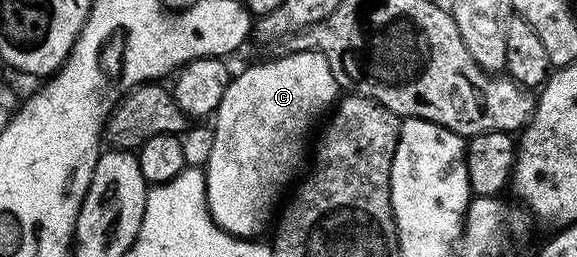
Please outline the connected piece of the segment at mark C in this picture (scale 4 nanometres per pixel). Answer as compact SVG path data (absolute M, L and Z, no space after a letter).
M317 50L285 52L282 58L277 58L274 62L261 62L258 66L247 67L238 78L236 75L236 77L230 81L227 92L223 96L223 100L219 104L215 115L213 143L211 144L211 160L207 160L207 164L203 168L205 172L205 205L209 207L209 215L212 216L214 224L217 225L220 230L225 231L226 234L233 234L236 238L253 240L261 236L261 233L265 230L265 225L269 222L269 217L271 217L270 222L274 217L273 205L280 200L281 193L285 190L285 185L287 185L289 181L291 181L290 183L294 181L293 173L295 173L297 169L300 171L303 163L306 161L307 146L305 150L305 141L309 138L309 129L312 128L313 121L315 121L321 113L324 115L326 111L338 101L338 98L339 87L337 85L337 76L333 73L333 69L327 64L327 56L323 56Z

